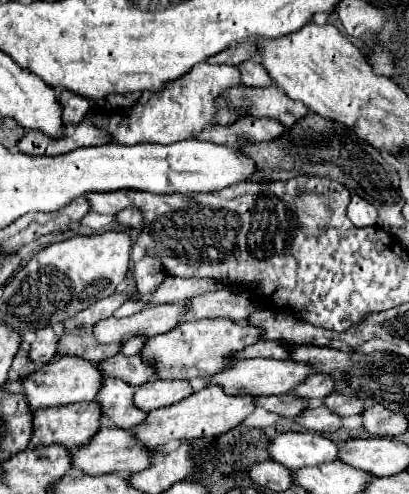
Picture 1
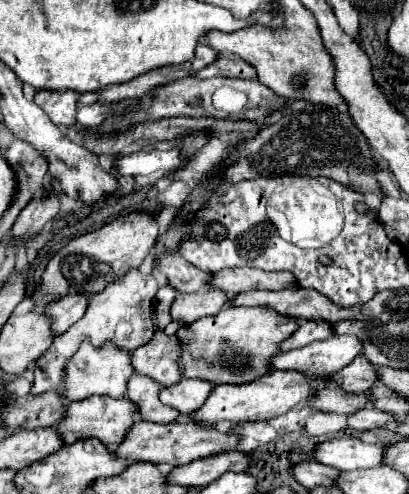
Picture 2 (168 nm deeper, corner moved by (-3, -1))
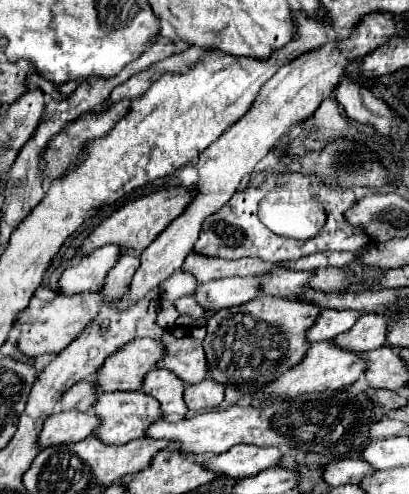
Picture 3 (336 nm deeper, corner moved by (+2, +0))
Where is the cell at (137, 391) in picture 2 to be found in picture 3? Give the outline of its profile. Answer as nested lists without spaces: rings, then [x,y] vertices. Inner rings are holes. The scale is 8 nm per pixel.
[[[169,369],[151,371],[151,375],[147,375],[147,379],[143,383],[143,391],[153,395],[161,403],[165,417],[169,417],[169,415],[185,417],[185,413],[189,411],[183,401],[185,383]]]

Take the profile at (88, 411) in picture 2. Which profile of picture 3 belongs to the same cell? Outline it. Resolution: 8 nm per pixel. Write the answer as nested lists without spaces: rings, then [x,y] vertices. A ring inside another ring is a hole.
[[[131,391],[131,393],[99,393],[99,401],[95,405],[95,413],[99,413],[99,419],[103,419],[103,427],[95,431],[99,439],[111,445],[123,445],[133,439],[145,437],[151,423],[161,419],[161,407],[159,401],[143,391]]]

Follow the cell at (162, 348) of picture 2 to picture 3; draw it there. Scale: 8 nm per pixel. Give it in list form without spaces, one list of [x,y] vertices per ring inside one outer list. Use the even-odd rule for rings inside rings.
[[[171,327],[161,341],[167,343],[167,359],[159,367],[175,371],[185,383],[199,383],[209,379],[209,365],[203,351],[203,327]]]

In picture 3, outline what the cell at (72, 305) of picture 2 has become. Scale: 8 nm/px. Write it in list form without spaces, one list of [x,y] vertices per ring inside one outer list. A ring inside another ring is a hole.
[[[103,245],[89,255],[75,257],[59,279],[61,295],[101,291],[109,269],[115,267],[121,255],[123,251],[119,245]]]

